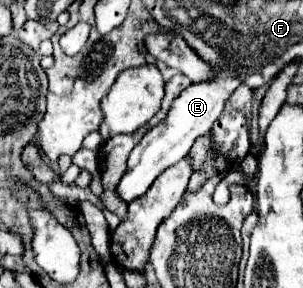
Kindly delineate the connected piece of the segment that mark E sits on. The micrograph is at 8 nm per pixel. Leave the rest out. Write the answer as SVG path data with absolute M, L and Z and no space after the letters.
M212 67L212 73L214 73L214 79L186 87L174 99L174 103L168 111L168 117L164 121L160 121L156 127L152 127L142 137L142 141L134 147L134 151L130 153L130 159L128 159L128 169L126 169L126 173L124 173L124 177L120 179L120 185L118 185L118 193L124 201L130 203L132 199L146 193L146 189L150 189L150 183L162 171L166 171L168 167L172 167L174 163L184 159L188 155L192 143L200 135L206 135L212 129L214 121L222 115L226 101L236 91L240 81L230 77L228 73L222 73L222 69L218 69L218 67Z

